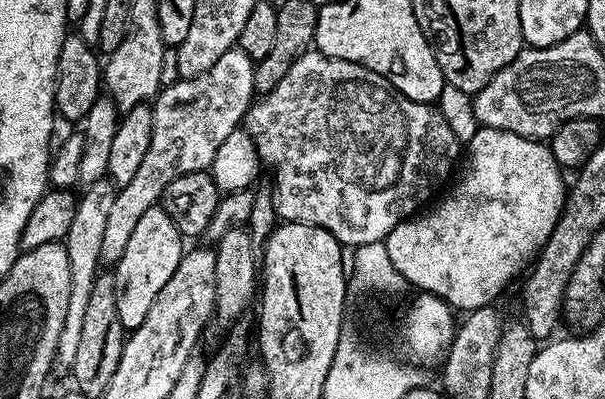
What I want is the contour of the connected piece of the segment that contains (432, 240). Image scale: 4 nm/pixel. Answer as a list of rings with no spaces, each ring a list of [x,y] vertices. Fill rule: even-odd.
[[[480,126],[473,138],[466,141],[465,160],[466,156],[467,165],[463,173],[462,168],[458,173],[459,184],[452,183],[446,189],[447,197],[436,208],[428,207],[402,220],[385,241],[387,258],[394,271],[396,268],[413,287],[419,288],[415,290],[440,296],[452,309],[459,311],[460,308],[463,314],[495,302],[491,300],[502,294],[503,287],[532,263],[533,257],[547,243],[547,235],[557,226],[565,197],[564,169],[555,161],[546,143]]]

